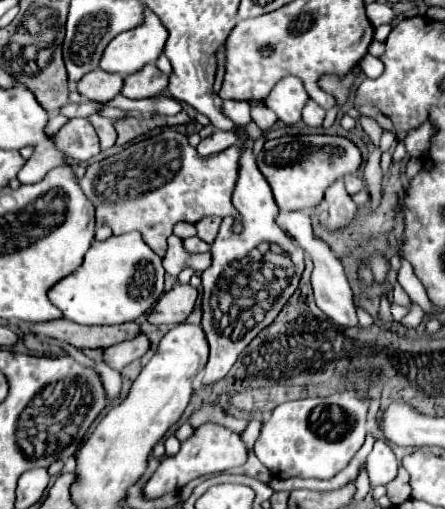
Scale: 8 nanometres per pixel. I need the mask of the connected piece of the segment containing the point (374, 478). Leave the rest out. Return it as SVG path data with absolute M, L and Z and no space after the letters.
M376 439L372 453L368 455L368 475L372 487L390 483L398 473L398 459L384 439Z

